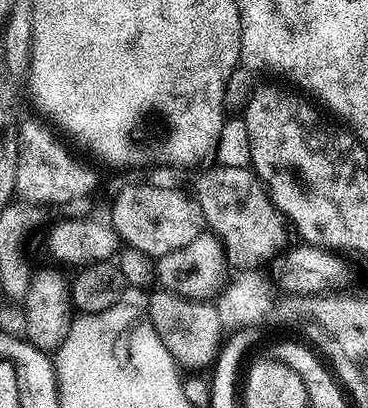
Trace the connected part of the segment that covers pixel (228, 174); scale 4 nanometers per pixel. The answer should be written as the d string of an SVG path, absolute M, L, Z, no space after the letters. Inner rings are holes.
M219 164L217 168L198 177L196 200L202 208L203 220L209 232L222 240L226 260L231 266L239 265L238 269L242 271L257 270L257 265L272 260L274 256L277 258L287 248L287 222L253 168L228 167L224 164Z

